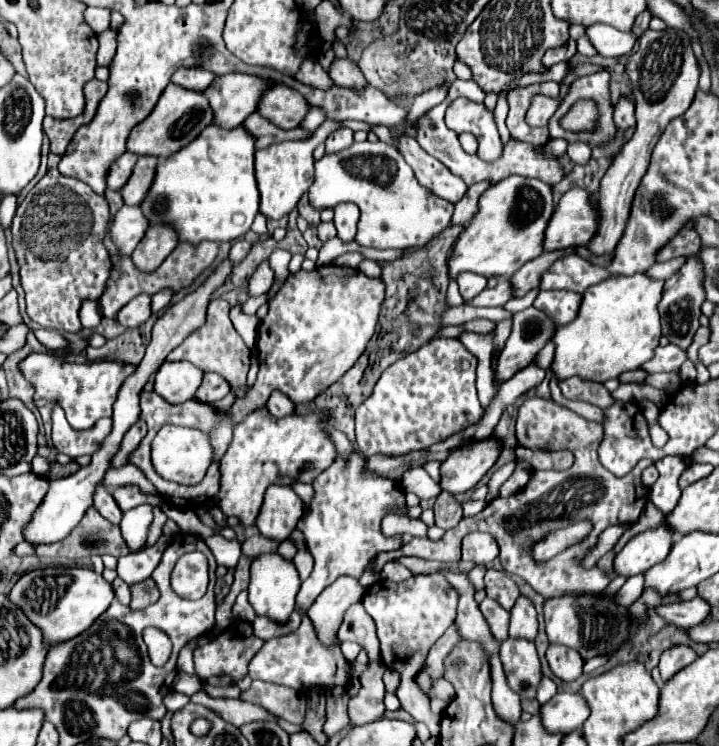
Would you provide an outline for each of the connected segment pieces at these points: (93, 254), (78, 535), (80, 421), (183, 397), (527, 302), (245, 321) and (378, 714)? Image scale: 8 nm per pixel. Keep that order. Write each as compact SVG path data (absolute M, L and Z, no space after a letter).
M56 168L48 170L48 174L28 192L24 202L18 206L12 222L12 236L14 236L12 244L20 264L20 280L26 292L28 316L36 324L58 332L80 330L78 312L82 300L100 298L102 288L106 286L106 280L110 276L110 256L106 256L106 248L102 244L108 220L110 212L106 198L98 196L90 186L82 184L80 180L62 176Z
M90 508L86 516L80 520L78 528L60 542L54 544L40 544L36 554L44 556L64 556L64 558L90 558L92 554L112 554L112 556L126 556L130 550L124 546L120 528L110 524L106 518L98 514L96 508Z
M36 352L20 362L20 370L26 376L26 380L36 388L36 394L34 394L36 406L58 402L62 404L66 418L74 430L88 430L88 426L94 426L96 420L110 418L112 404L117 398L120 386L136 370L136 366L120 360L66 364L60 358Z
M164 362L156 372L154 392L170 400L170 404L180 404L196 396L202 376L204 372L190 362Z
M539 287L534 288L530 290L530 292L528 292L522 298L511 299L506 304L504 304L503 307L509 312L511 312L512 314L525 310L526 308L533 305L533 302L535 298L537 297L539 291L540 291Z
M236 306L236 308L232 308L232 310L230 310L230 320L232 320L232 324L234 324L234 330L236 330L236 332L242 336L244 344L250 348L251 354L256 355L258 318L256 318L256 316L242 314L240 306Z
M380 662L368 664L368 670L360 676L360 690L350 696L348 702L348 716L352 726L360 726L366 722L374 722L384 716L384 682L382 674L386 668L382 668Z

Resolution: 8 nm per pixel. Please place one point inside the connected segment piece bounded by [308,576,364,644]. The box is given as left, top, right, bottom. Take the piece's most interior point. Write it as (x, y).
(327, 611)

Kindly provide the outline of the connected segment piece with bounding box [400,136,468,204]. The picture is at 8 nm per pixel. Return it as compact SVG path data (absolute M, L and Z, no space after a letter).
M400 136L400 154L412 166L418 182L436 196L456 204L466 194L468 186L444 164L438 164L438 160L426 156L426 152L422 152L420 144L412 136Z

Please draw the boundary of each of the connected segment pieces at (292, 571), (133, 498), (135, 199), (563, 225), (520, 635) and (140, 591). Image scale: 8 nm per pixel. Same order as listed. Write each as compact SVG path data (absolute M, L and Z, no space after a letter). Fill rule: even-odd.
M258 554L254 560L254 572L248 586L248 600L256 616L268 616L272 622L288 622L294 612L294 598L300 588L300 578L292 562L284 560L280 554Z
M122 486L122 488L116 488L114 490L114 500L118 502L118 506L122 508L122 512L126 510L132 510L134 506L138 504L152 504L152 506L162 506L162 498L160 496L146 496L140 492L140 488L134 488L134 486Z
M142 156L138 160L126 188L122 188L122 198L128 206L138 206L144 202L154 180L156 164L158 164L158 156Z
M572 188L568 190L560 204L554 210L554 216L550 218L550 224L546 228L546 240L544 240L544 250L562 250L570 246L586 246L594 234L598 232L598 204L590 200L590 192L584 188Z
M520 596L518 604L512 608L510 616L510 638L514 640L534 640L538 634L538 620L532 602Z
M152 578L144 580L144 582L138 582L138 584L132 584L132 602L130 602L130 608L132 610L140 610L140 608L146 608L150 604L154 604L158 600L160 592L154 584Z

